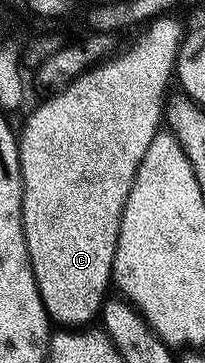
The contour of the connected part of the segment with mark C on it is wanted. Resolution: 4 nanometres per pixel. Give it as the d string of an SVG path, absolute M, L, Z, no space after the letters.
M161 17L153 19L139 32L140 36L129 45L128 48L117 50L115 54L92 67L82 77L78 77L65 91L58 91L47 96L48 99L41 107L36 107L28 115L24 128L19 128L18 142L20 145L20 176L24 182L24 204L22 205L22 217L24 218L24 236L26 237L26 249L30 257L30 265L34 273L34 281L38 285L39 295L42 297L43 307L48 313L48 318L53 324L64 329L80 329L92 318L99 316L101 307L105 302L107 289L112 283L112 266L114 265L114 253L120 236L122 225L122 213L126 201L130 197L130 189L136 180L138 165L142 165L142 157L146 157L146 149L150 149L150 141L154 141L157 131L161 130L164 117L164 104L169 94L168 82L171 84L176 69L176 54L180 48L180 40L184 38L185 28L180 28L176 17Z

